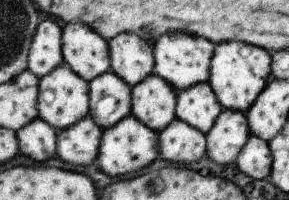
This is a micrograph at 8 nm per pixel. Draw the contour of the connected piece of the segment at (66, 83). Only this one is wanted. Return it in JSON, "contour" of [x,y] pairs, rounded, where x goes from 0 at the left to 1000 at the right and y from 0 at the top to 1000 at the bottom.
{"contour":[[[215,320],[135,410],[131,590],[201,660],[308,575],[308,410]]]}

